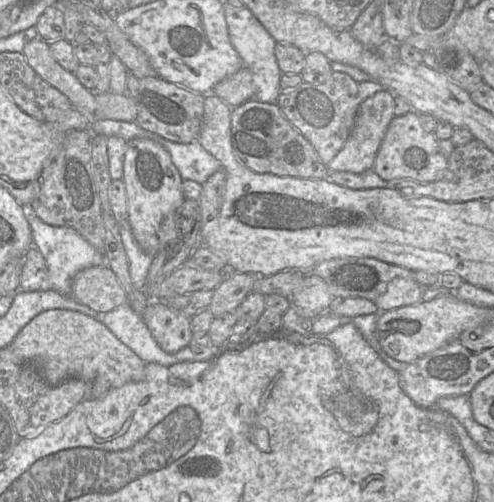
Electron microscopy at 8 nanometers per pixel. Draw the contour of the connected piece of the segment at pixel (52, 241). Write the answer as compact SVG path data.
M22 205L22 208L31 228L33 246L40 251L46 261L51 290L65 296L71 296L72 280L78 271L90 266L106 264L104 254L94 248L75 229L65 226L51 226L44 223L34 213L30 205Z

